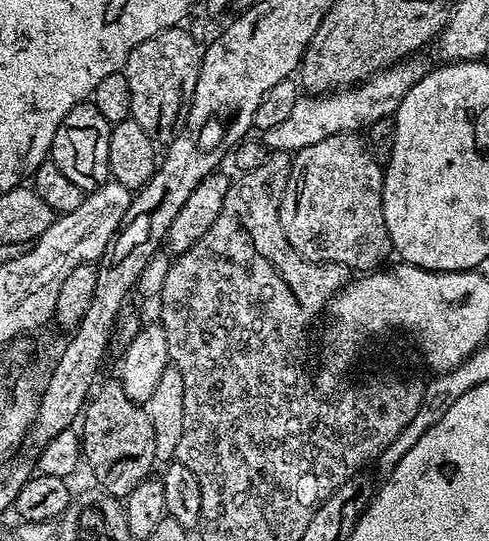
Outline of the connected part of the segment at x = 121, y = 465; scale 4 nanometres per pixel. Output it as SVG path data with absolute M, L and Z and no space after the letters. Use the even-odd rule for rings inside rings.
M112 380L101 386L90 395L81 415L83 458L86 465L87 462L91 465L91 470L99 481L96 482L98 489L126 500L129 492L133 492L133 488L137 488L137 484L141 484L141 480L152 473L151 465L156 465L153 424L149 424L146 409L125 396L122 382Z

